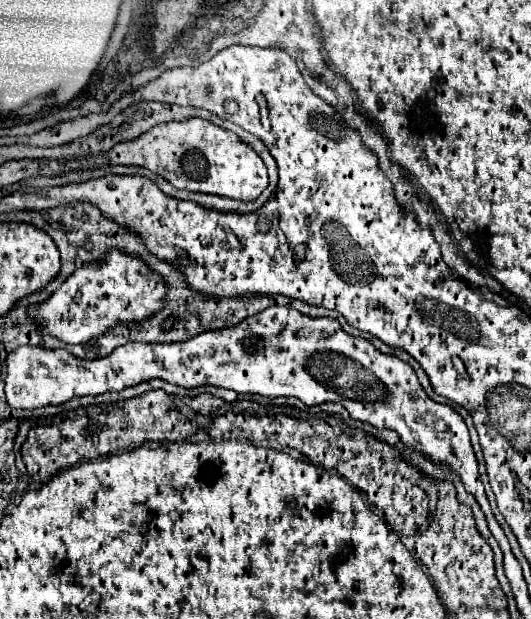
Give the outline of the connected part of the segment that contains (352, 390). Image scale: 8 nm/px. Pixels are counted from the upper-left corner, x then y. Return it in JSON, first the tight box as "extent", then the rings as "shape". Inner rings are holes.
{"extent":[95,308,513,556],"shape":[[[267,308],[235,326],[219,328],[219,332],[201,332],[187,342],[127,342],[125,346],[115,348],[109,356],[95,360],[111,360],[111,372],[127,372],[127,378],[131,380],[133,376],[133,382],[139,376],[139,382],[161,378],[183,388],[217,386],[269,398],[297,396],[309,406],[341,402],[351,418],[369,422],[379,430],[395,430],[409,450],[417,450],[431,458],[435,466],[459,474],[465,490],[475,496],[483,510],[503,556],[513,556],[509,540],[491,514],[485,498],[465,420],[451,406],[431,400],[419,384],[413,368],[405,368],[405,362],[393,354],[381,354],[367,338],[347,334],[333,318],[331,332],[311,332],[311,318],[295,308]],[[303,336],[307,336],[307,348],[299,348]]]}

